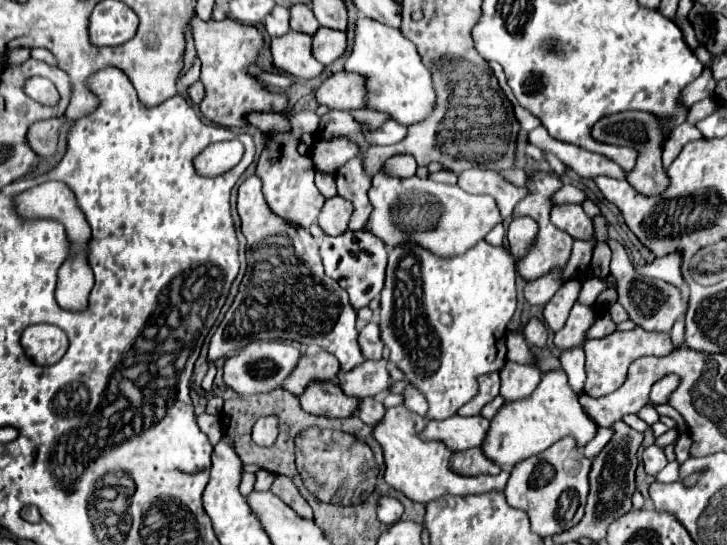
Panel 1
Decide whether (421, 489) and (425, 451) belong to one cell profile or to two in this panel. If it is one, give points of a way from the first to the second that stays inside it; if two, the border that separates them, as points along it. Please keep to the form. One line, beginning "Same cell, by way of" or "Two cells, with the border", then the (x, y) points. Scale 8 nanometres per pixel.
Same cell, by way of (424, 470)

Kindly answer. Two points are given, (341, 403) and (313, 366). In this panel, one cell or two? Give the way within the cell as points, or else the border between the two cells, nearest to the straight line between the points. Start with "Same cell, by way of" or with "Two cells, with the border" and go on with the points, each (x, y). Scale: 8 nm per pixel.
Two cells, with the border (298, 397), (302, 396), (303, 392), (306, 391), (307, 386), (310, 383), (314, 382), (315, 380), (332, 380), (337, 382)

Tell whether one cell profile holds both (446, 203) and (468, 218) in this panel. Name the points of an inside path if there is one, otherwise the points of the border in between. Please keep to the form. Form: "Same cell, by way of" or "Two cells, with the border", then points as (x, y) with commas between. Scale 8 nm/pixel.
Same cell, by way of (467, 222)

